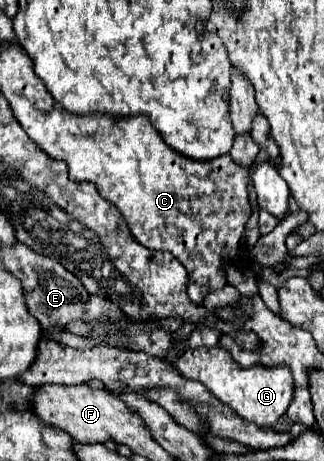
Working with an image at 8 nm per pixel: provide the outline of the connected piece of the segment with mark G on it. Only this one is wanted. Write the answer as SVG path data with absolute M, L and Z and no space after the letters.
M198 347L184 351L176 360L176 368L181 375L200 381L206 385L206 389L224 405L232 407L242 419L256 423L258 427L272 427L286 411L288 403L292 401L294 381L290 375L290 369L280 367L240 367L224 347Z

